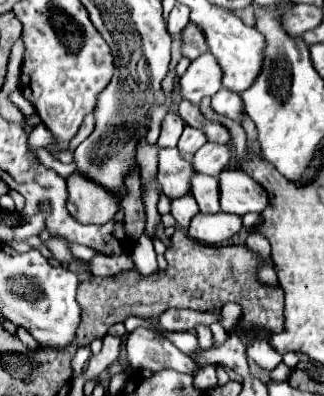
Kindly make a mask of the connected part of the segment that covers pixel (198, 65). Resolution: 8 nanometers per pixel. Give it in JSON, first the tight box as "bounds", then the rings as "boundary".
{"bounds":[179,52,221,104],"boundary":[[[209,52],[193,60],[187,72],[179,78],[181,98],[193,104],[199,104],[205,96],[215,96],[219,90],[221,90],[221,68]]]}

